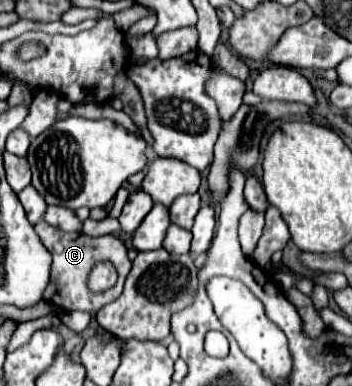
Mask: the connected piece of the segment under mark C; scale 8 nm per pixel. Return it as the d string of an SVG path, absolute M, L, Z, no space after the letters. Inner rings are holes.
M39 221L35 225L37 235L41 237L43 245L53 253L53 271L51 271L51 283L45 291L45 301L63 309L63 311L87 311L87 313L97 313L103 305L115 301L121 291L125 277L131 269L131 261L127 257L127 247L115 237L115 235L103 235L103 237L89 237L85 233L65 233L57 227L51 227L45 221ZM99 261L109 261L117 269L117 283L109 291L103 293L93 293L87 287L87 277L89 271L95 267Z

